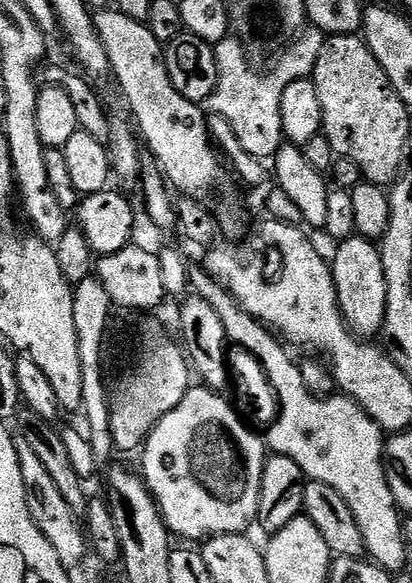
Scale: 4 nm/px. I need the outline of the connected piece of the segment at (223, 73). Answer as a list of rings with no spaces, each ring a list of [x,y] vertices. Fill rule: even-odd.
[[[310,28],[276,58],[277,66],[270,73],[252,73],[249,70],[251,63],[247,58],[245,46],[236,37],[230,35],[216,42],[217,86],[209,96],[207,105],[208,108],[213,108],[212,112],[216,116],[231,123],[231,131],[240,149],[262,159],[276,157],[285,141],[281,114],[283,91],[287,91],[291,83],[312,78],[313,68],[319,59],[319,51],[326,40],[326,34],[321,30]]]

